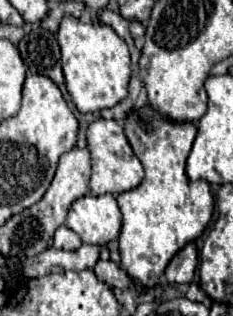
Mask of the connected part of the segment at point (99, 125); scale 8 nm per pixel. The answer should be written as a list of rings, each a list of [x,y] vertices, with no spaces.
[[[100,117],[94,123],[90,123],[86,129],[86,139],[88,139],[90,155],[92,155],[92,179],[90,179],[92,195],[102,195],[102,193],[120,195],[128,189],[134,189],[142,181],[142,177],[144,177],[142,163],[134,155],[122,127],[114,119]]]

